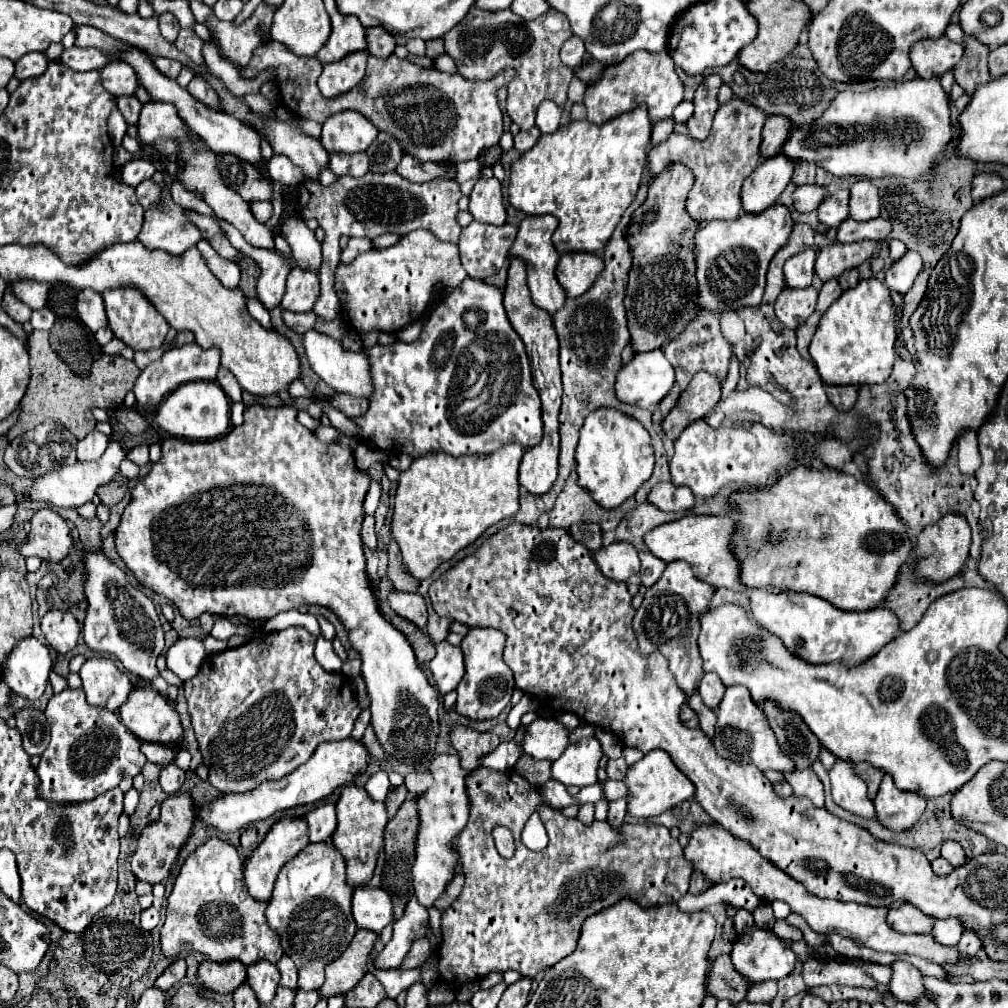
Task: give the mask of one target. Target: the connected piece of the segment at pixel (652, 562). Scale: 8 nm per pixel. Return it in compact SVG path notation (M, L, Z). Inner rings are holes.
M639 553L639 559L641 559L641 583L645 587L651 587L665 571L665 561L663 559L657 559L653 553Z

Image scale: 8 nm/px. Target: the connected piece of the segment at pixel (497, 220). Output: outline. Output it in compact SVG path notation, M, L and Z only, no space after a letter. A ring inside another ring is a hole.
M479 179L469 195L469 213L475 221L489 223L489 225L503 225L507 219L505 203L503 203L503 191L501 183L491 179Z

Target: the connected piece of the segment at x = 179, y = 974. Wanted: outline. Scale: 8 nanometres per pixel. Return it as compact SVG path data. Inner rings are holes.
M177 959L171 967L165 969L163 975L157 977L155 987L161 989L161 991L169 991L171 987L175 987L177 983L181 983L181 981L185 979L185 971L187 971L187 967L185 967L185 959Z

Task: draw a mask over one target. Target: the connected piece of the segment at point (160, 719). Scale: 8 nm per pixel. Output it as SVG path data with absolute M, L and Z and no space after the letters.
M151 689L133 691L129 701L121 707L119 717L141 741L161 745L181 745L183 741L179 713L163 695Z

